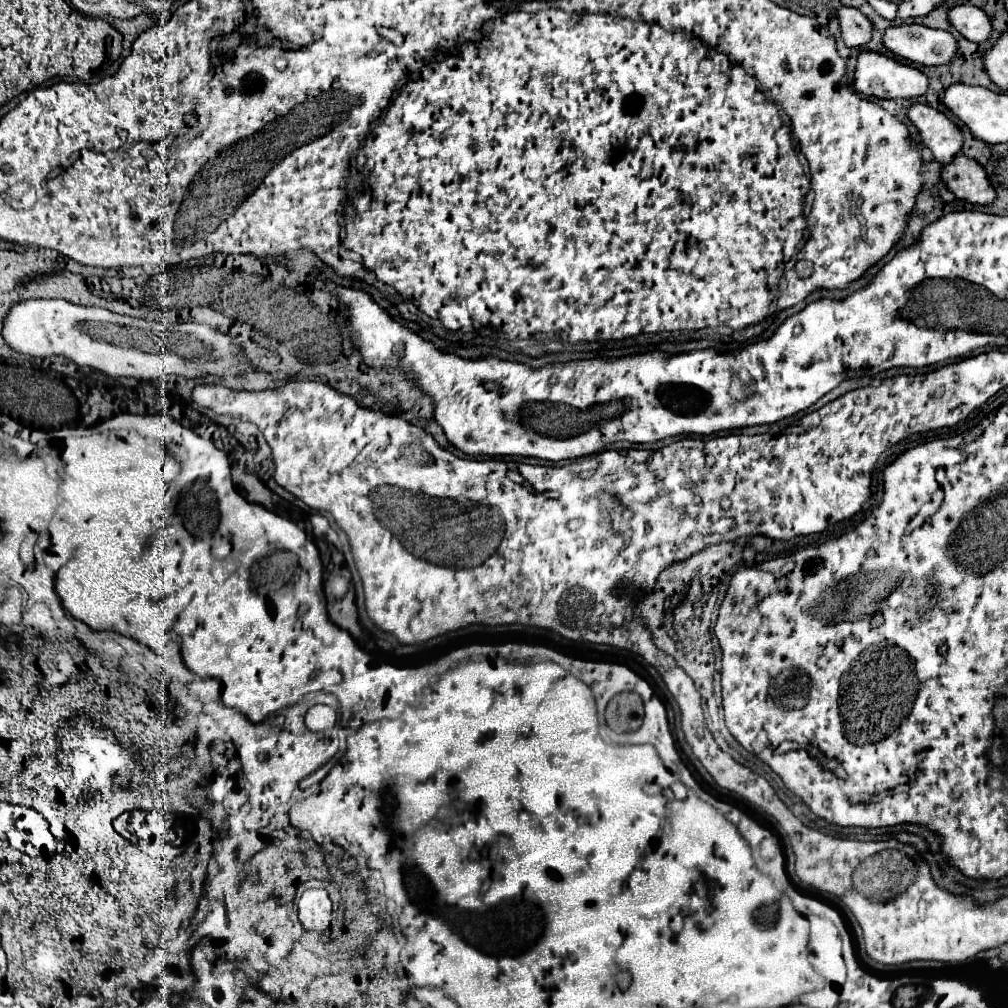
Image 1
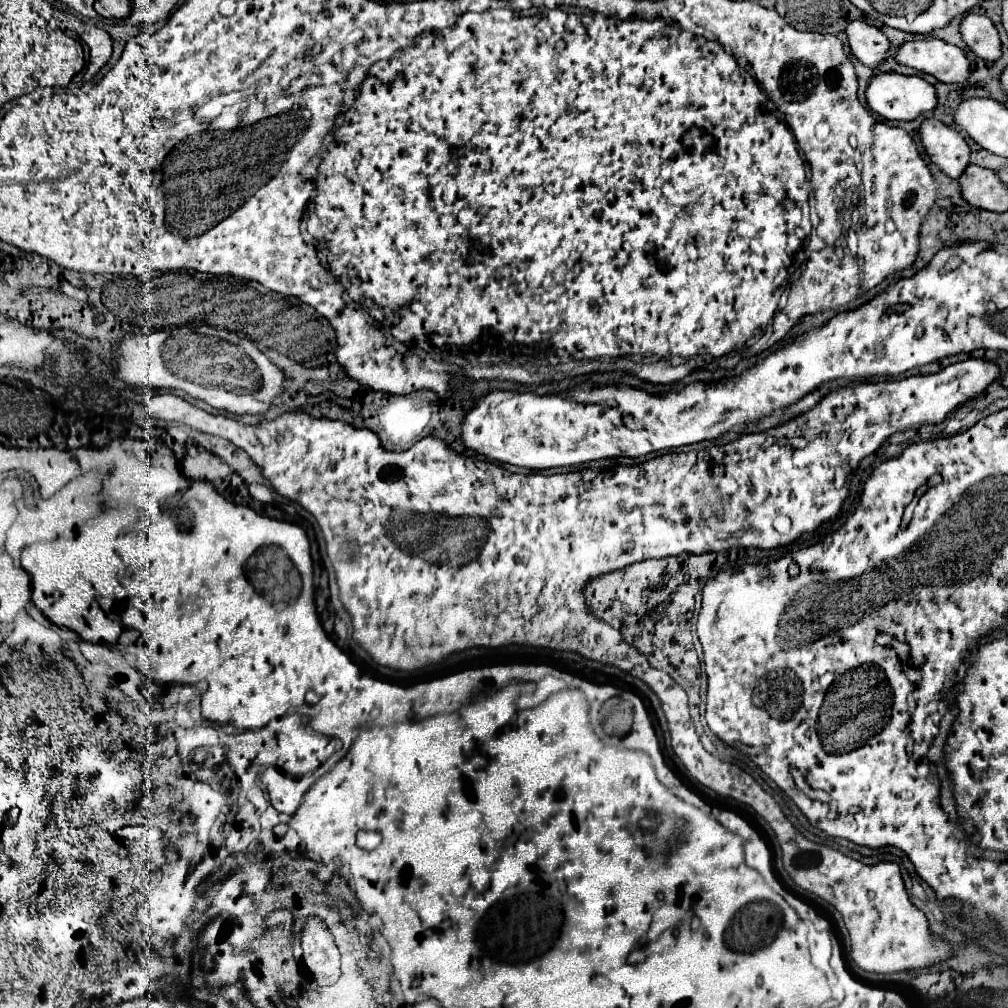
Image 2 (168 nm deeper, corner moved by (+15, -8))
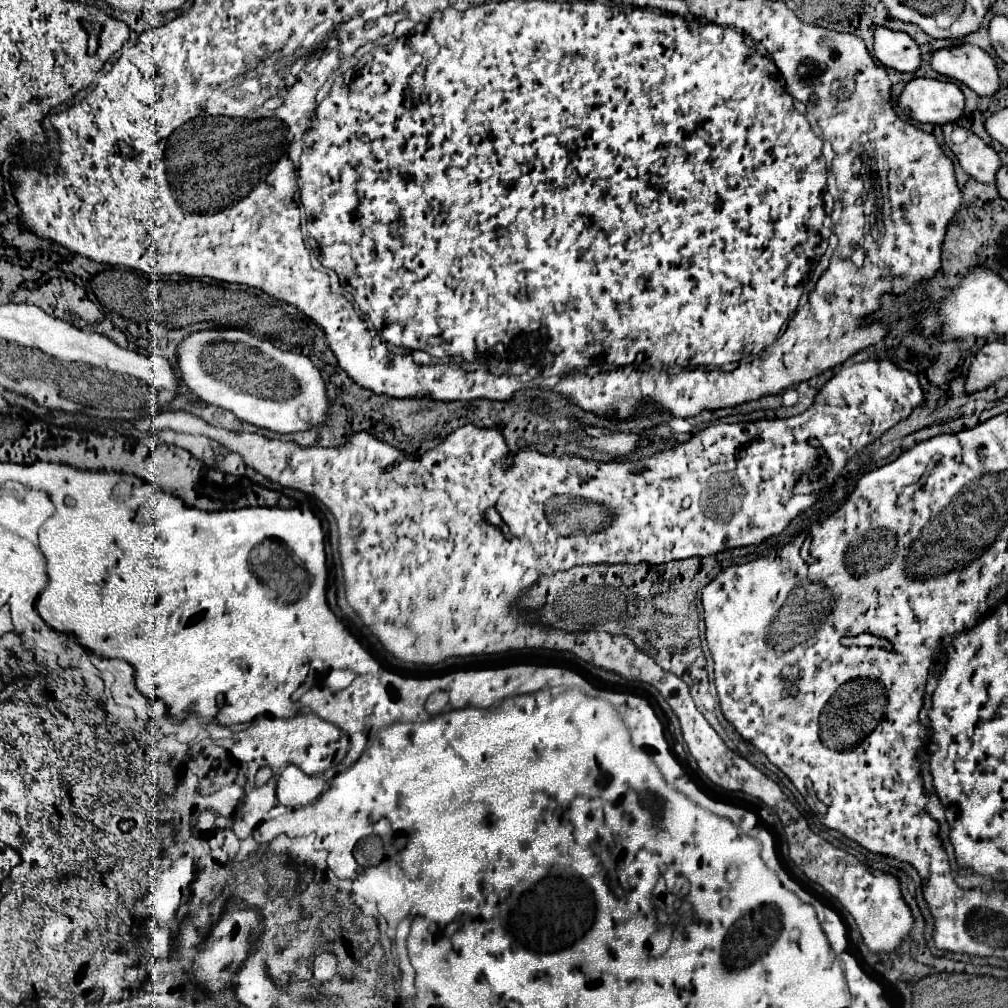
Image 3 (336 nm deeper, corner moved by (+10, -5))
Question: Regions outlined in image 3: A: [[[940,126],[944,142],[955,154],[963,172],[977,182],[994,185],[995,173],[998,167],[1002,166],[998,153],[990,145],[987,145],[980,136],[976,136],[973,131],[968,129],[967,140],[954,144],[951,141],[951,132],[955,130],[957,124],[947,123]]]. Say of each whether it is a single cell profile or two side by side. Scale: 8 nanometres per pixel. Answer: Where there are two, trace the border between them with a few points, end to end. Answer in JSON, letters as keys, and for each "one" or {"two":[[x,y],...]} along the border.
{"A":"one"}

